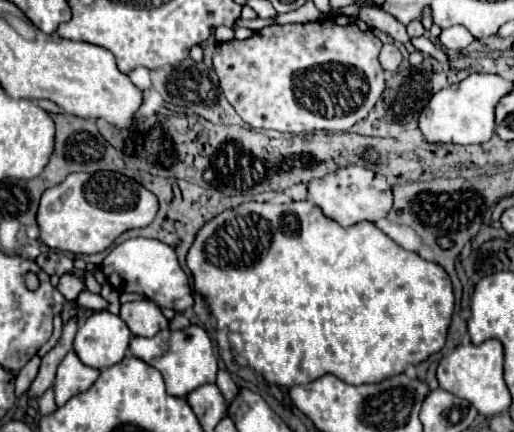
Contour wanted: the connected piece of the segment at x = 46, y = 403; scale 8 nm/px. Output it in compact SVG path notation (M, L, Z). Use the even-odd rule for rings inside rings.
M49 388L41 398L39 398L39 414L47 416L49 412L55 412L57 410L57 404L55 404L55 398L53 398L53 388Z

